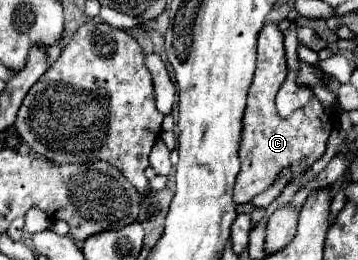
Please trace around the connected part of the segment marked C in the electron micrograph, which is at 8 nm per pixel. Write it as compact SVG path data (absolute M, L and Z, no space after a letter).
M268 22L264 24L258 36L258 66L248 92L248 106L244 114L244 134L240 142L242 164L234 186L236 204L246 204L256 194L266 190L284 166L294 166L298 174L302 174L314 160L318 160L324 154L328 140L328 124L330 130L334 130L334 114L326 114L316 98L312 98L306 106L302 106L294 114L290 114L286 120L282 120L276 114L274 96L280 84L284 82L284 76L286 76L286 60L284 60L282 34L278 32L276 24Z

